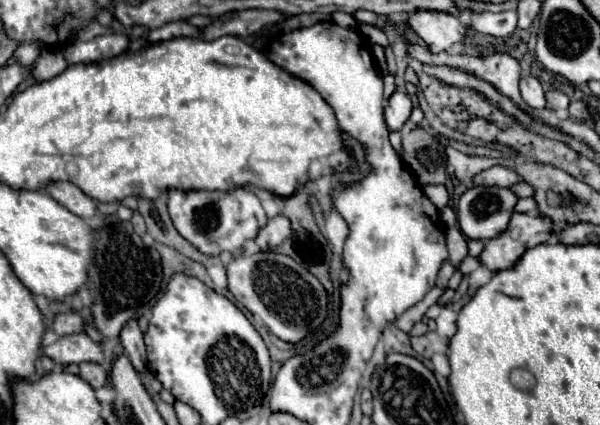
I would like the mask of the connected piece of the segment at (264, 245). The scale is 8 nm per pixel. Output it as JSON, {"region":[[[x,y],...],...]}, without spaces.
{"region":[[[284,215],[268,219],[264,231],[260,231],[260,235],[256,237],[256,245],[262,251],[274,251],[278,245],[282,245],[284,239],[288,239],[290,233],[292,233],[290,221]]]}

